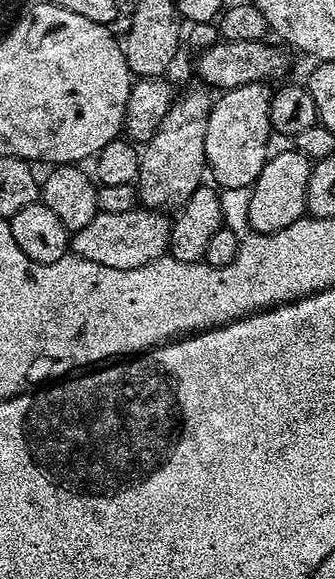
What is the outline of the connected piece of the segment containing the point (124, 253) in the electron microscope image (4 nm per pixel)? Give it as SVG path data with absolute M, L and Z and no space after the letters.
M137 206L125 214L105 214L100 211L93 218L93 222L89 222L89 226L81 226L81 230L70 233L70 251L89 262L97 262L97 266L113 266L113 270L133 270L137 266L155 264L158 256L168 251L171 220L163 216L166 215L142 206Z

